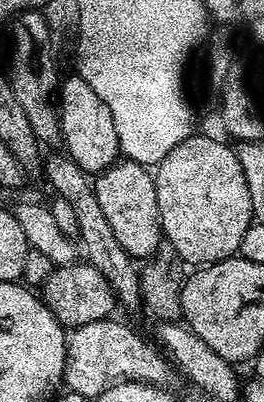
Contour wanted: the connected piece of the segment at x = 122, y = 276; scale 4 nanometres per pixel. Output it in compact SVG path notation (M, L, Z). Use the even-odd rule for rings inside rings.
M52 152L43 159L42 172L46 174L50 182L52 191L57 197L66 200L77 215L78 240L82 247L82 254L85 261L107 278L111 285L111 290L116 294L117 303L124 309L137 308L141 305L141 284L140 273L137 263L122 248L118 240L115 239L114 232L111 231L110 224L107 223L106 216L103 215L102 208L99 207L96 189L84 170L78 168L75 161L65 153Z

